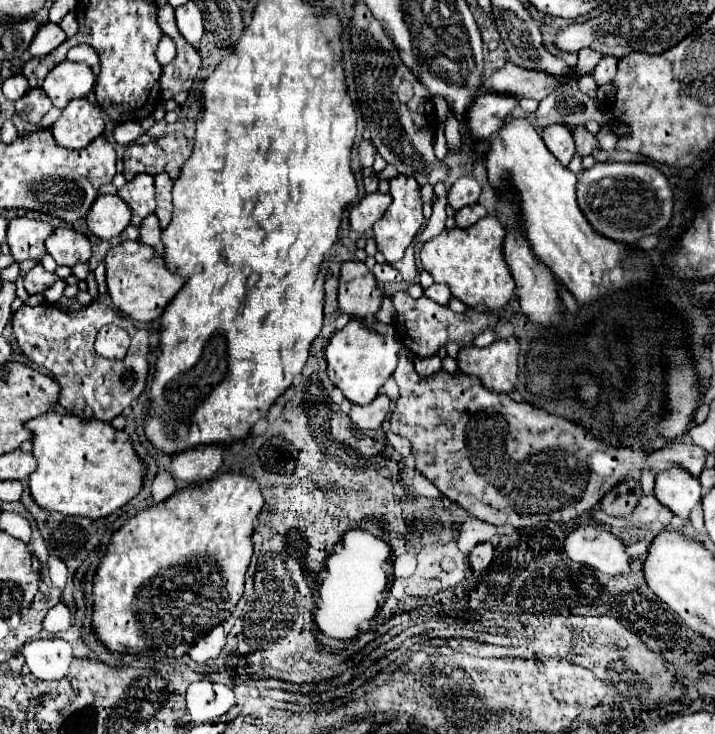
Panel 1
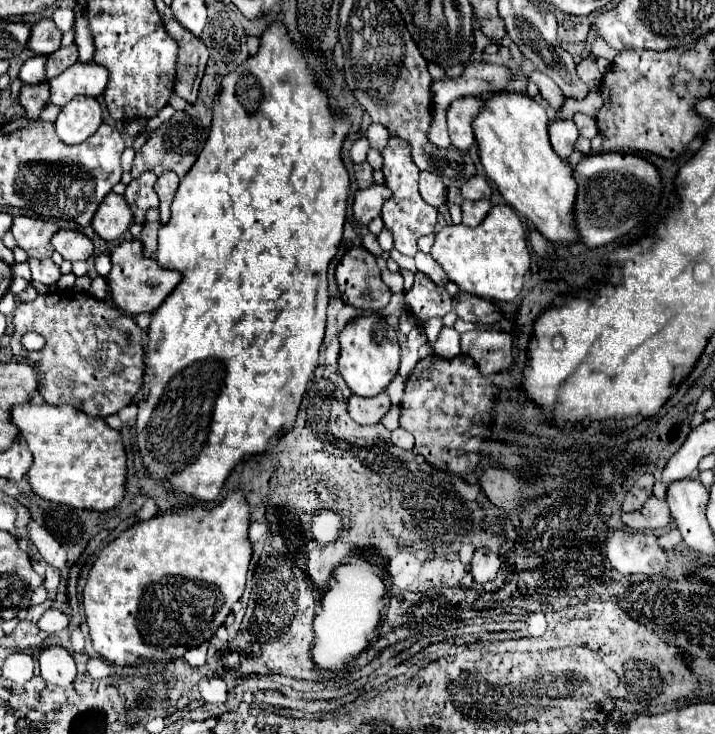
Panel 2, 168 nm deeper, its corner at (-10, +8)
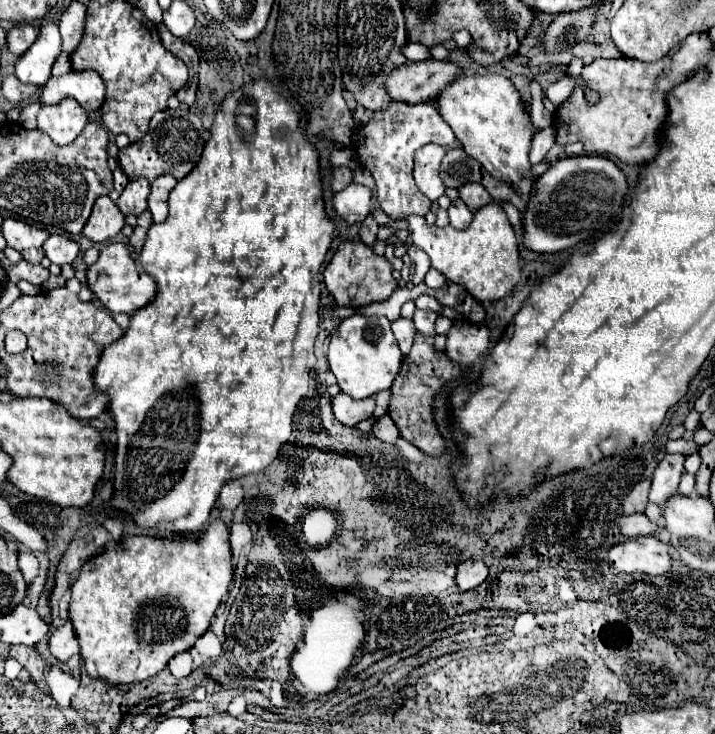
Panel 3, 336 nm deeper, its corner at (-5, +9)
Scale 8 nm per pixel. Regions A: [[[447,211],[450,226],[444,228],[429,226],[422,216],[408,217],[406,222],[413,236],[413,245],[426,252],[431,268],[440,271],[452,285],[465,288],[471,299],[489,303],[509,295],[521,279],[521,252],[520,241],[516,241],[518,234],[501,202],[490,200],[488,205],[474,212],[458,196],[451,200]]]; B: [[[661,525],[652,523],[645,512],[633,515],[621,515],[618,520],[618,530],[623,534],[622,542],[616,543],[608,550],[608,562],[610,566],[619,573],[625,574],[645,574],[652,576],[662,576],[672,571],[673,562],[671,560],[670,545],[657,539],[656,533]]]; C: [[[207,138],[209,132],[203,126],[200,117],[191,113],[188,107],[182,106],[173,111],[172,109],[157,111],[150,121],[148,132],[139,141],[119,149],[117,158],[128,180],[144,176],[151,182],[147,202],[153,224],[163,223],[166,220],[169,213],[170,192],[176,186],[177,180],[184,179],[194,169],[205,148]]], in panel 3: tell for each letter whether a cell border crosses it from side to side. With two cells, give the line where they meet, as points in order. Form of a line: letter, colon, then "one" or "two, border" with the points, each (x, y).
A: two, border (475, 212), (465, 228), (459, 229), (450, 226)
B: two, border (655, 534), (639, 536), (624, 538)
C: two, border (176, 180), (169, 173), (162, 173), (151, 182)

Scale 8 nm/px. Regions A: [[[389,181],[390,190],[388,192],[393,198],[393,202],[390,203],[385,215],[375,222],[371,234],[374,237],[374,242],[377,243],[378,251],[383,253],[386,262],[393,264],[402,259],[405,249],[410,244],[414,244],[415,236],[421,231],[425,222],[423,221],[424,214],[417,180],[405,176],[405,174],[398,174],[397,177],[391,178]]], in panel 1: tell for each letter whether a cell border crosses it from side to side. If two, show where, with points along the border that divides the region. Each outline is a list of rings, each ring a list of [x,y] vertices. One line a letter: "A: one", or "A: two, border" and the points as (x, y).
A: one

